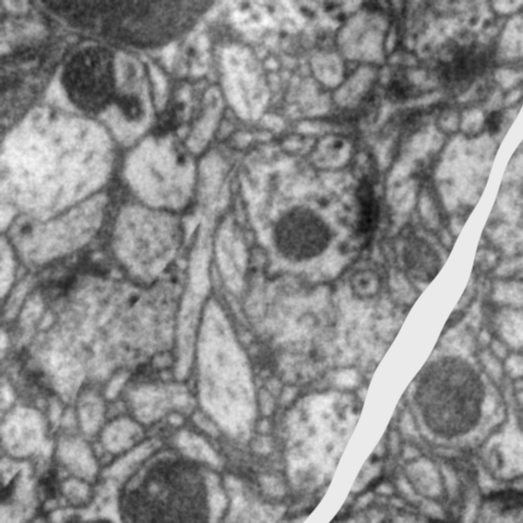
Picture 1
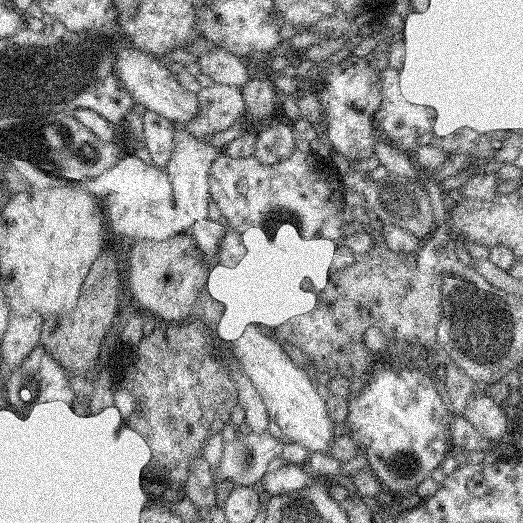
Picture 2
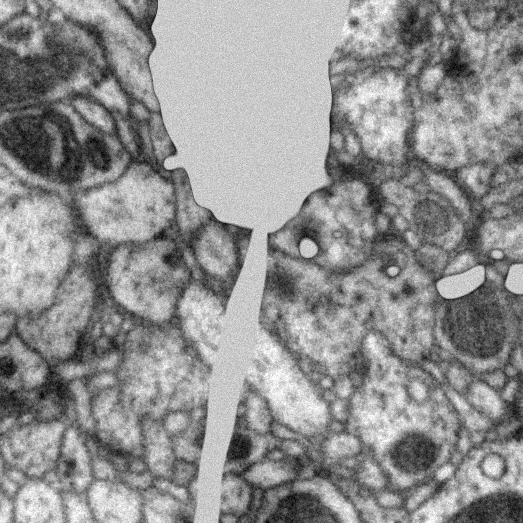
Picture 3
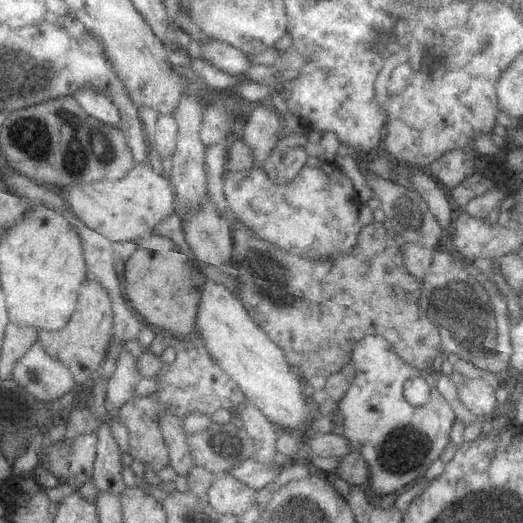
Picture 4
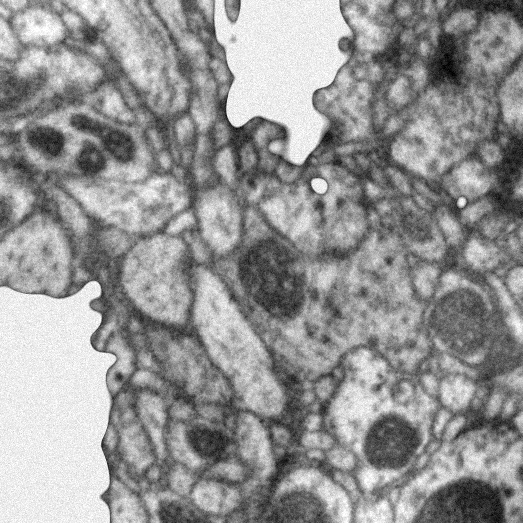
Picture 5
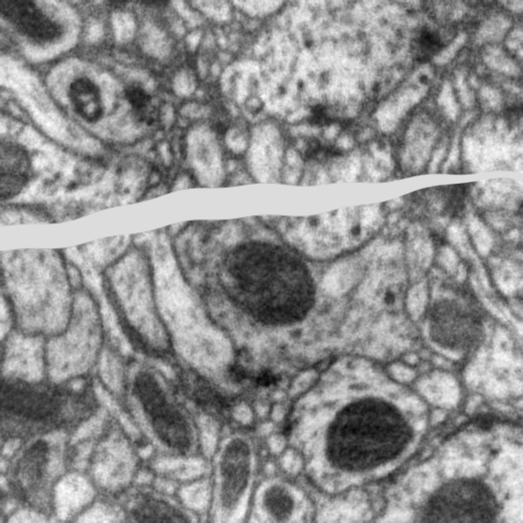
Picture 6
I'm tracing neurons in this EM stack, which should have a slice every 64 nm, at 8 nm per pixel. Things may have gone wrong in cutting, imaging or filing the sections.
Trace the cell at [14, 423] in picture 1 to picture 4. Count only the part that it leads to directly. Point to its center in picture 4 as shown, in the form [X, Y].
[144, 516]

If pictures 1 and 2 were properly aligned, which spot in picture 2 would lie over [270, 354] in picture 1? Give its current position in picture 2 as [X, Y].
[326, 356]

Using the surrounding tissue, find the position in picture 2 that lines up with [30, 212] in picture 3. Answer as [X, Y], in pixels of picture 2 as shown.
[46, 209]

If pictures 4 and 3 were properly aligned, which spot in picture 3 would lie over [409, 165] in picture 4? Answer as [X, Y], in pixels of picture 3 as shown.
[438, 173]

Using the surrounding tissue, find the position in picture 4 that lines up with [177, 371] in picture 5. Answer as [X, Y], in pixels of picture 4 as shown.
[186, 380]

